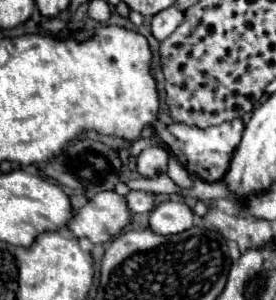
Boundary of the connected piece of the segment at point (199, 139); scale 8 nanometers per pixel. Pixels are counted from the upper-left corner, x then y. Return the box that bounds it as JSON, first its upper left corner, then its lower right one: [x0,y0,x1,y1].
[155,119,243,181]

